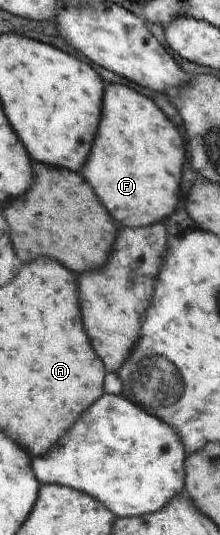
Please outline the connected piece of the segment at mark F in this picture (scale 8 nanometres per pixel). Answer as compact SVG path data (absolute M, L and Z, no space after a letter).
M107 83L104 93L102 119L94 143L94 153L90 153L80 173L90 185L101 204L110 209L110 215L119 227L139 228L164 223L178 207L182 165L184 165L184 145L182 137L172 125L172 121L148 97L126 85Z

